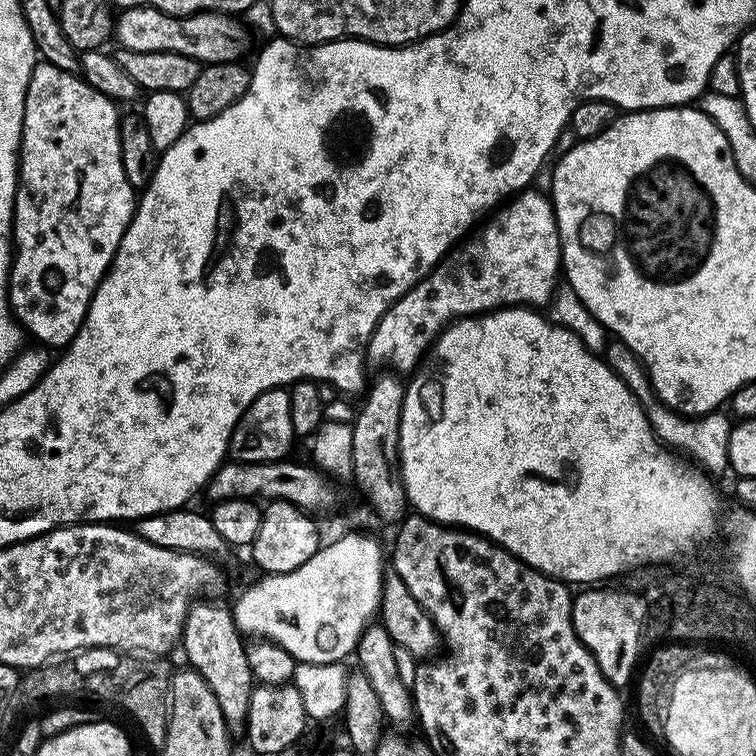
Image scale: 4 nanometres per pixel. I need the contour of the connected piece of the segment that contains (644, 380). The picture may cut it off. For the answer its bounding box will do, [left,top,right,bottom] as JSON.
[606,339,734,475]

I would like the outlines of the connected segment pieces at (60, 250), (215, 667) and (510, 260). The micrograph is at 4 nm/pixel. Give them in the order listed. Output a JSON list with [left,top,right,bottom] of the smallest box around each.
[[8,62,138,350],[182,598,254,733],[367,191,562,374]]

